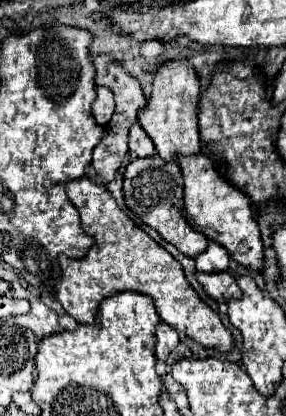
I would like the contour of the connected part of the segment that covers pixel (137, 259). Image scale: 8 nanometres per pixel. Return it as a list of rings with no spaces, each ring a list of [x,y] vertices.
[[[79,177],[69,181],[65,189],[69,201],[77,207],[81,215],[81,225],[85,233],[95,235],[95,245],[83,259],[59,259],[61,281],[55,287],[55,295],[63,309],[73,319],[77,319],[77,323],[93,325],[97,307],[103,299],[121,291],[137,291],[149,295],[155,301],[161,319],[179,333],[185,333],[205,347],[215,347],[221,351],[233,347],[233,337],[229,329],[189,285],[179,261],[171,257],[163,247],[159,247],[143,229],[139,229],[119,209],[119,205],[105,187],[91,181],[89,177]]]

